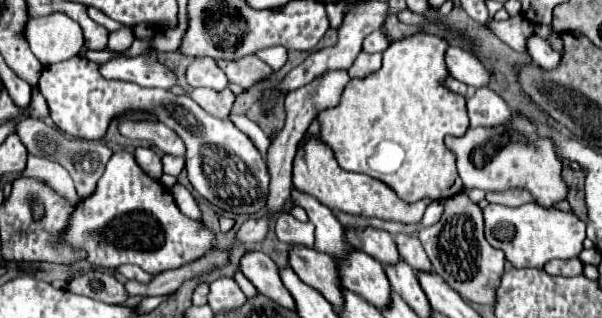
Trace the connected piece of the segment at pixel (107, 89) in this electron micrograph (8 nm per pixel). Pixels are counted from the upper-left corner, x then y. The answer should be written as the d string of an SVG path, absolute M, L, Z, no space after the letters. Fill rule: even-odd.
M83 55L49 65L39 79L39 91L47 99L53 123L79 139L101 141L109 129L111 119L129 111L143 111L153 115L159 123L173 129L187 147L185 169L193 189L209 203L231 213L253 215L265 207L269 173L259 151L251 139L239 131L229 119L217 119L203 111L189 95L173 95L163 89L149 89L131 85L127 81L111 81L99 73L99 63Z

